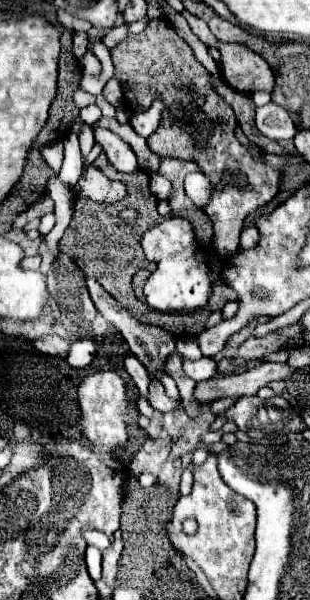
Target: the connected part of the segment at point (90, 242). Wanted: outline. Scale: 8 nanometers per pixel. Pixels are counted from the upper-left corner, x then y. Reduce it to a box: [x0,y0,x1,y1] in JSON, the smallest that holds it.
[61,153,205,337]

